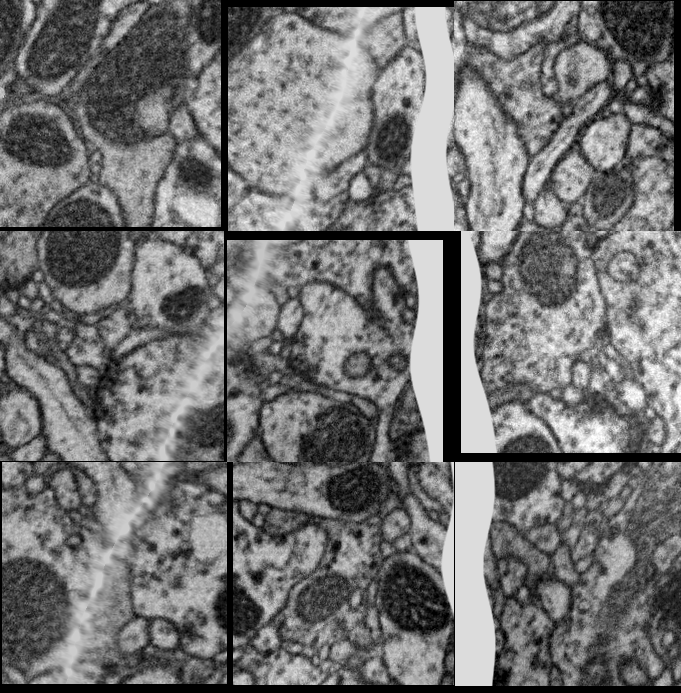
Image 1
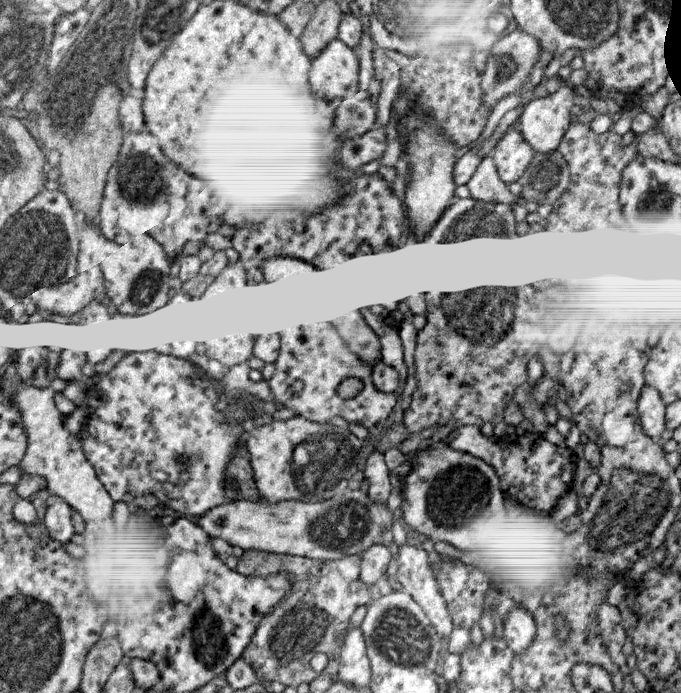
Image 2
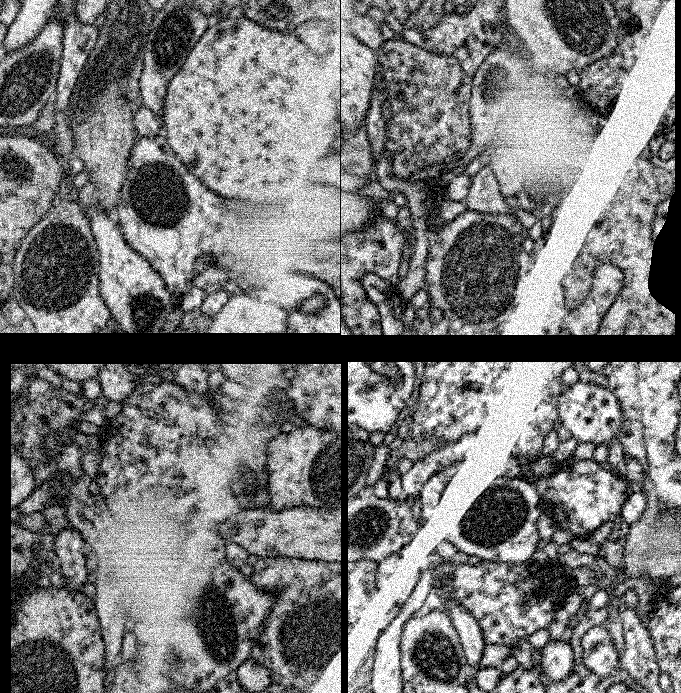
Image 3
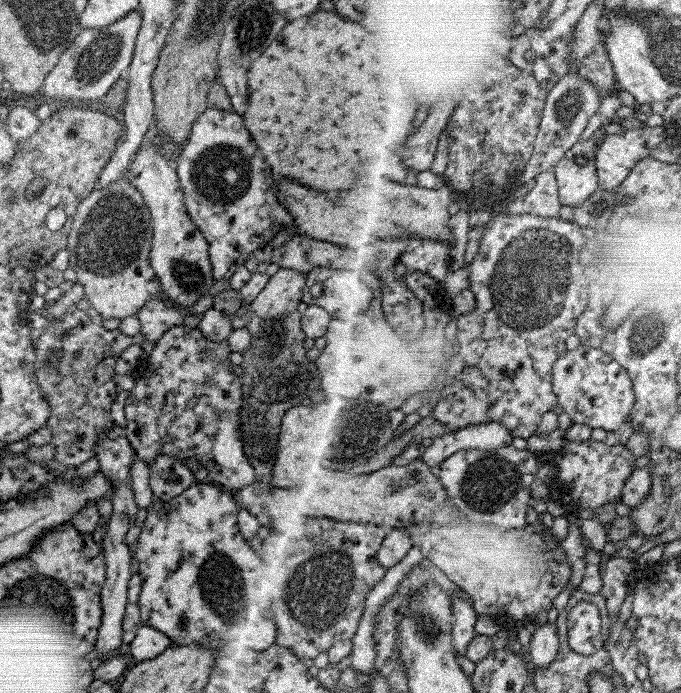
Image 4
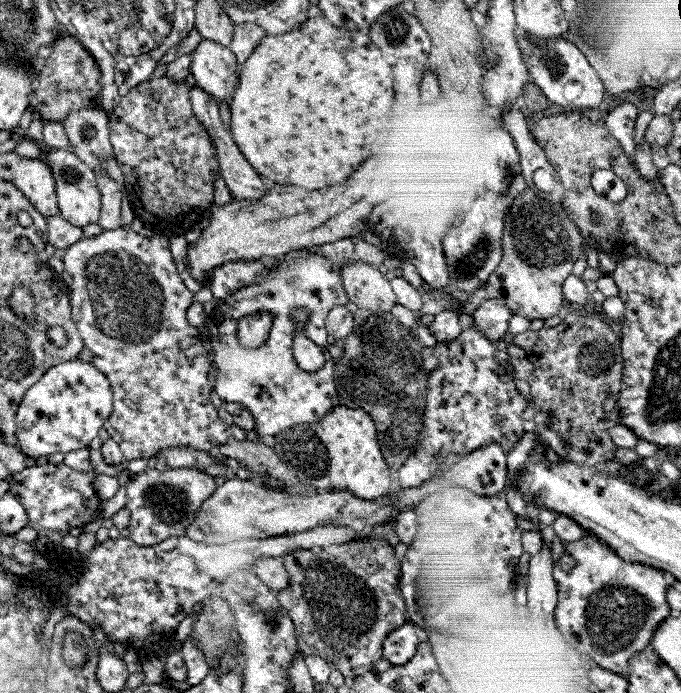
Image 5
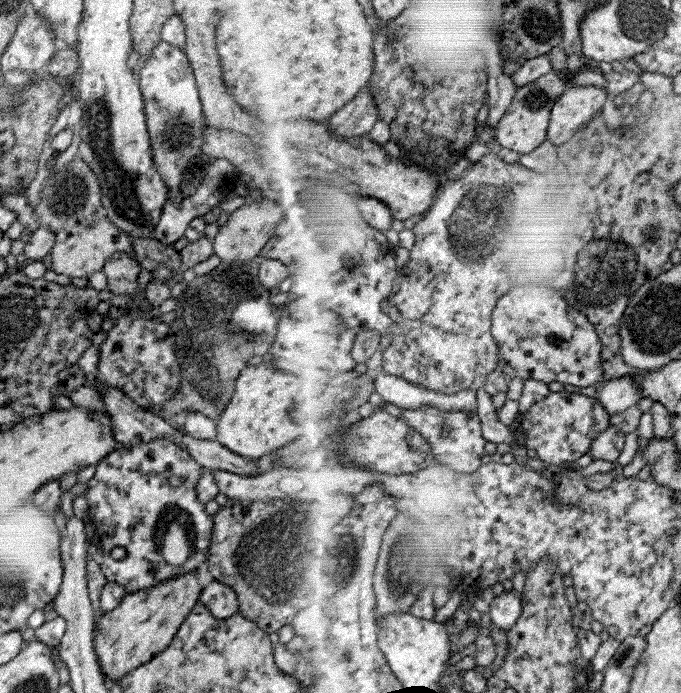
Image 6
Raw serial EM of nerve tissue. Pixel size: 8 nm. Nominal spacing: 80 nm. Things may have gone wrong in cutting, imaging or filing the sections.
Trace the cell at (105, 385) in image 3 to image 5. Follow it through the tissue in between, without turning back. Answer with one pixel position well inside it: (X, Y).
(492, 318)

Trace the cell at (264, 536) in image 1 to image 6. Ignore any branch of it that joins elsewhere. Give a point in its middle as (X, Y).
(128, 498)

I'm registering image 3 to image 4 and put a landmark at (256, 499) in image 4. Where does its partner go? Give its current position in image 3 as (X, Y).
(243, 530)

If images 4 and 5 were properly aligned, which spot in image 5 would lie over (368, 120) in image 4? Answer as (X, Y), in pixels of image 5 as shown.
(282, 122)

